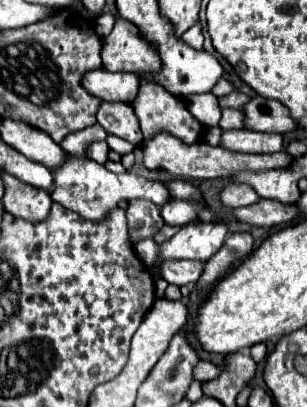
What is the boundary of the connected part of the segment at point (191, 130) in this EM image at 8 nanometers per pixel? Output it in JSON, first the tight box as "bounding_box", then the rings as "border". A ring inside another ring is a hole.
{"bounding_box":[132,83,202,143],"border":[[[140,83],[138,97],[132,103],[144,137],[152,137],[158,131],[168,131],[184,143],[200,141],[202,127],[190,115],[184,101],[170,95],[168,91],[150,83]]]}

